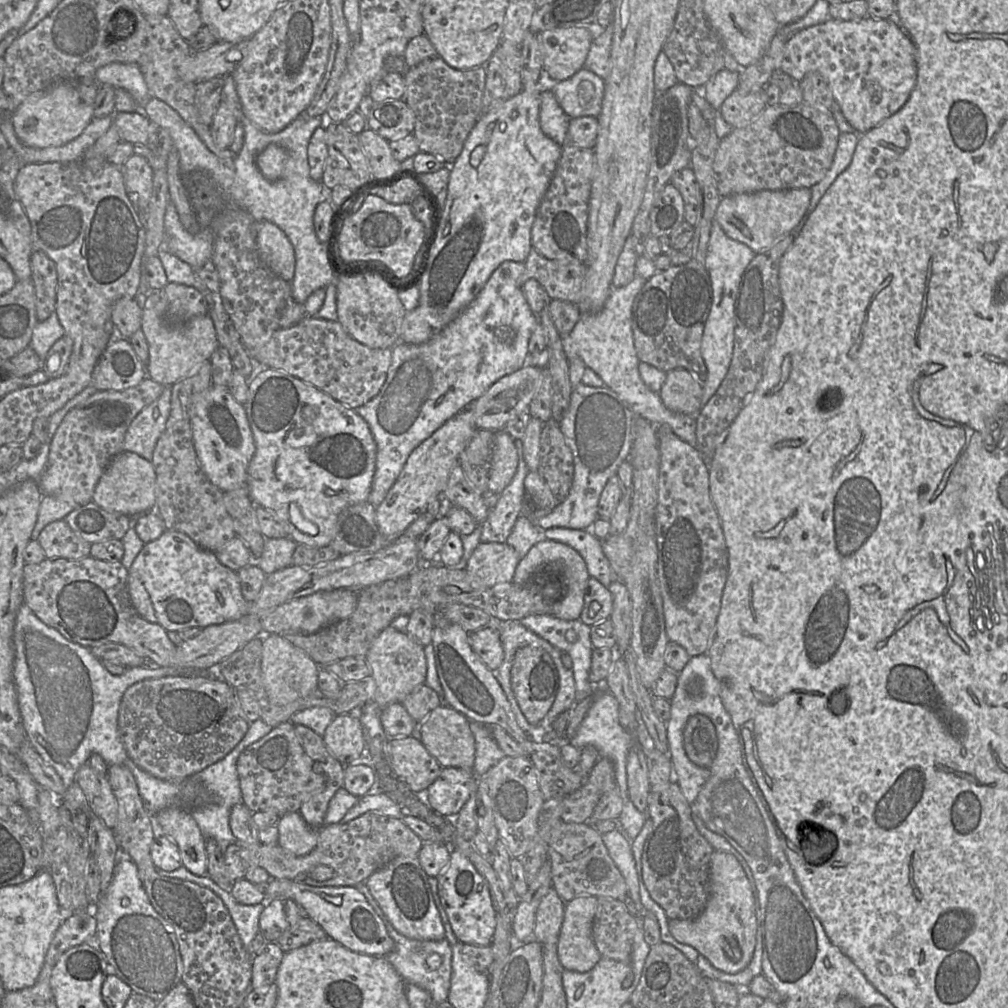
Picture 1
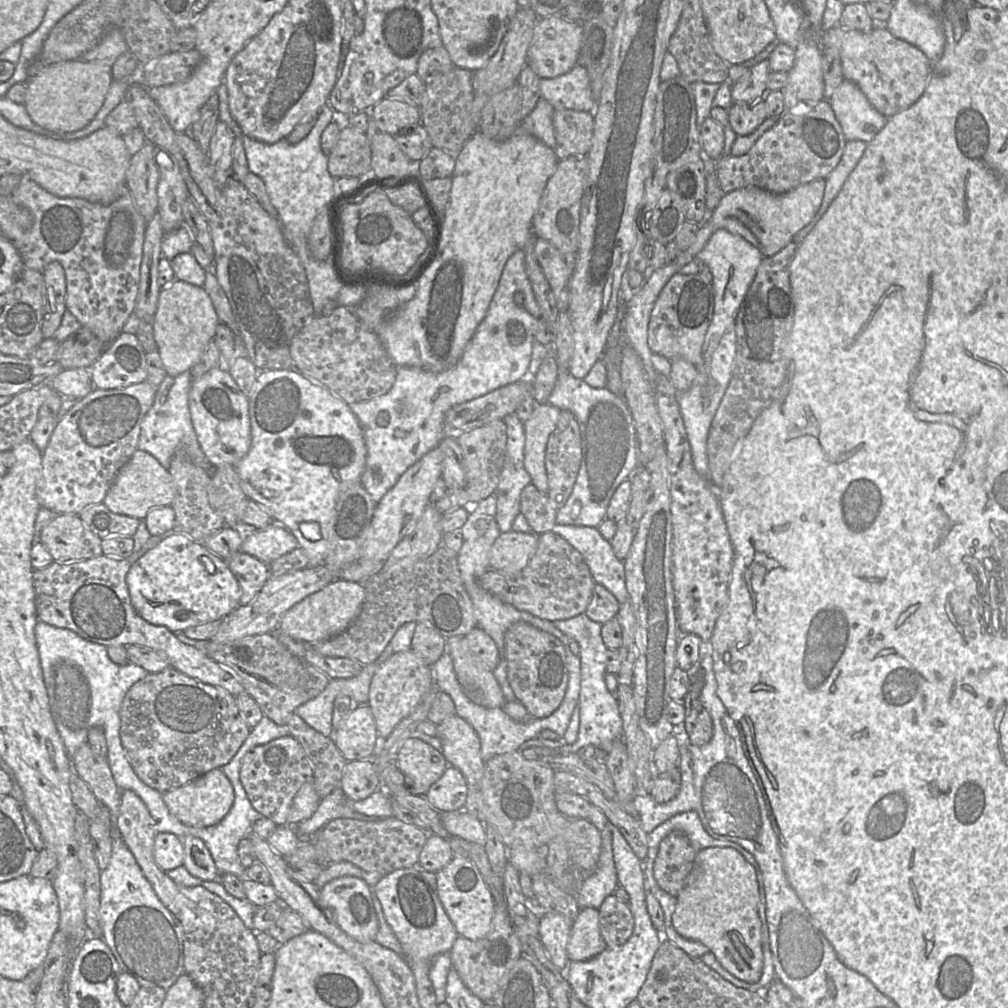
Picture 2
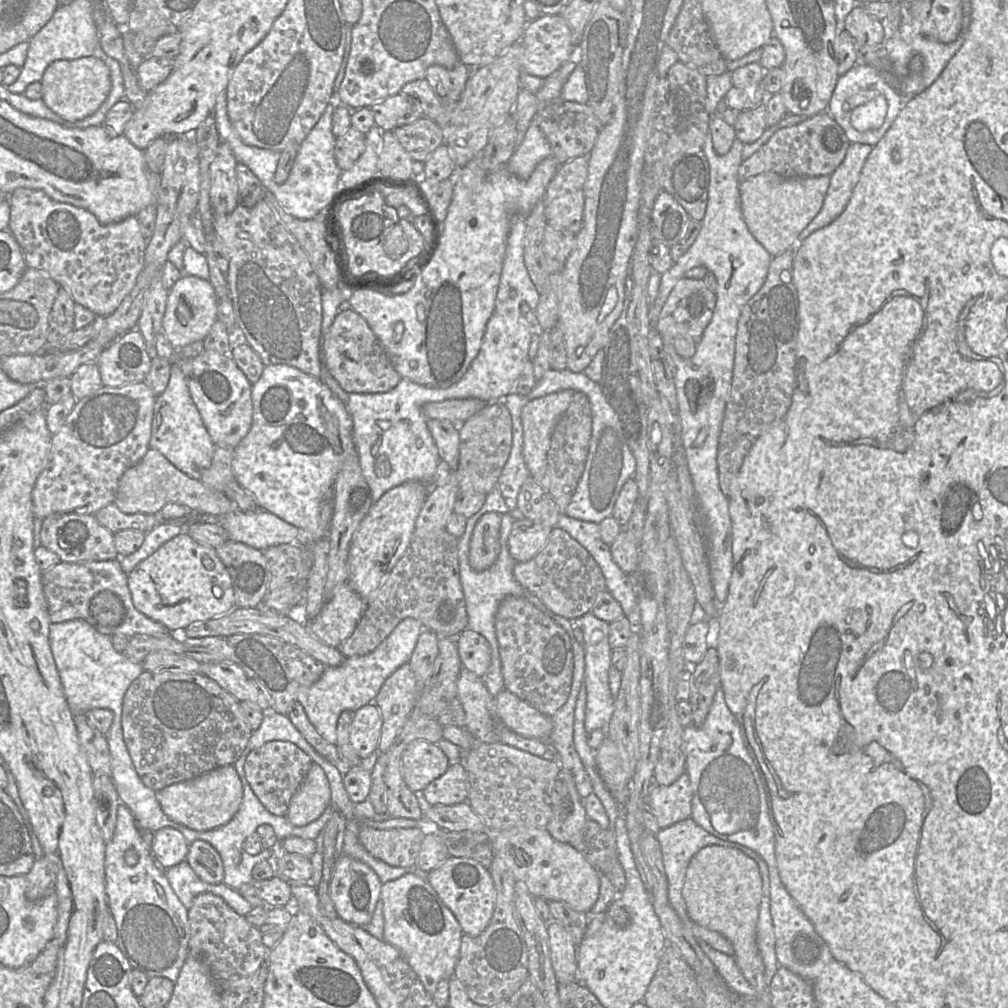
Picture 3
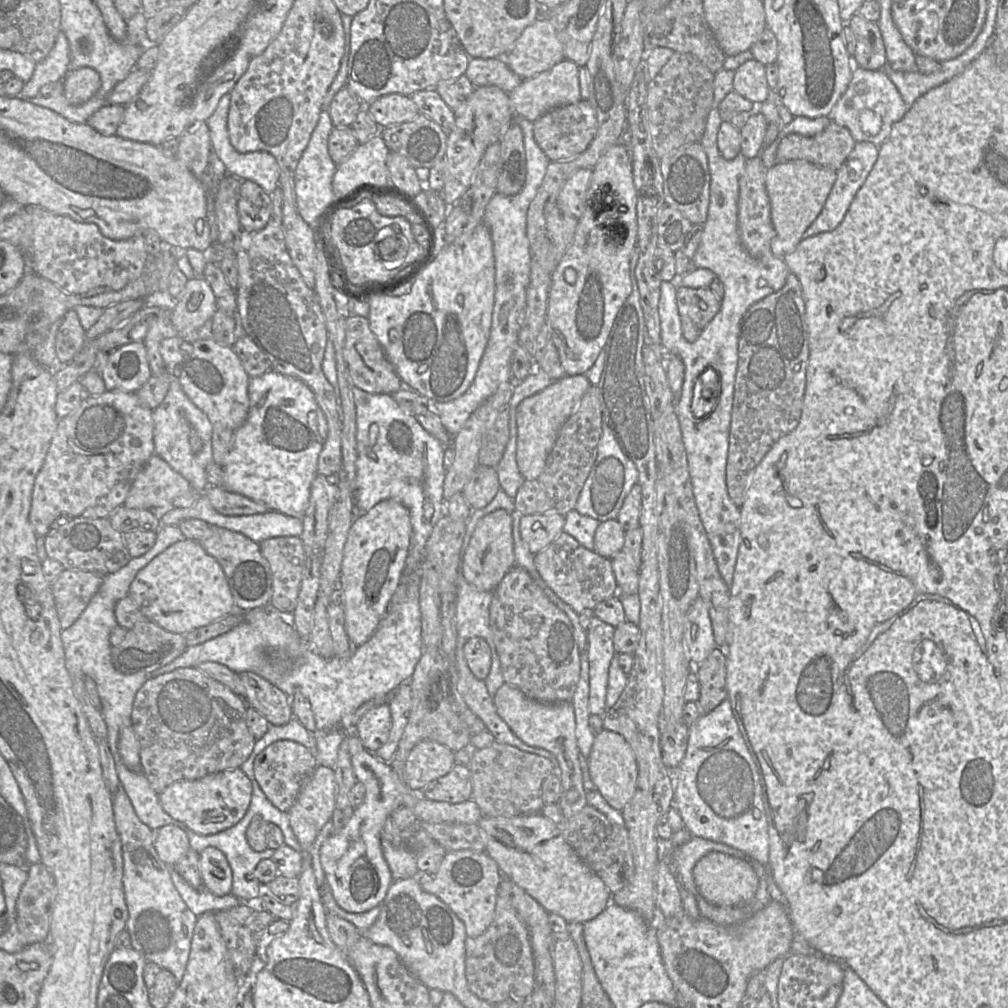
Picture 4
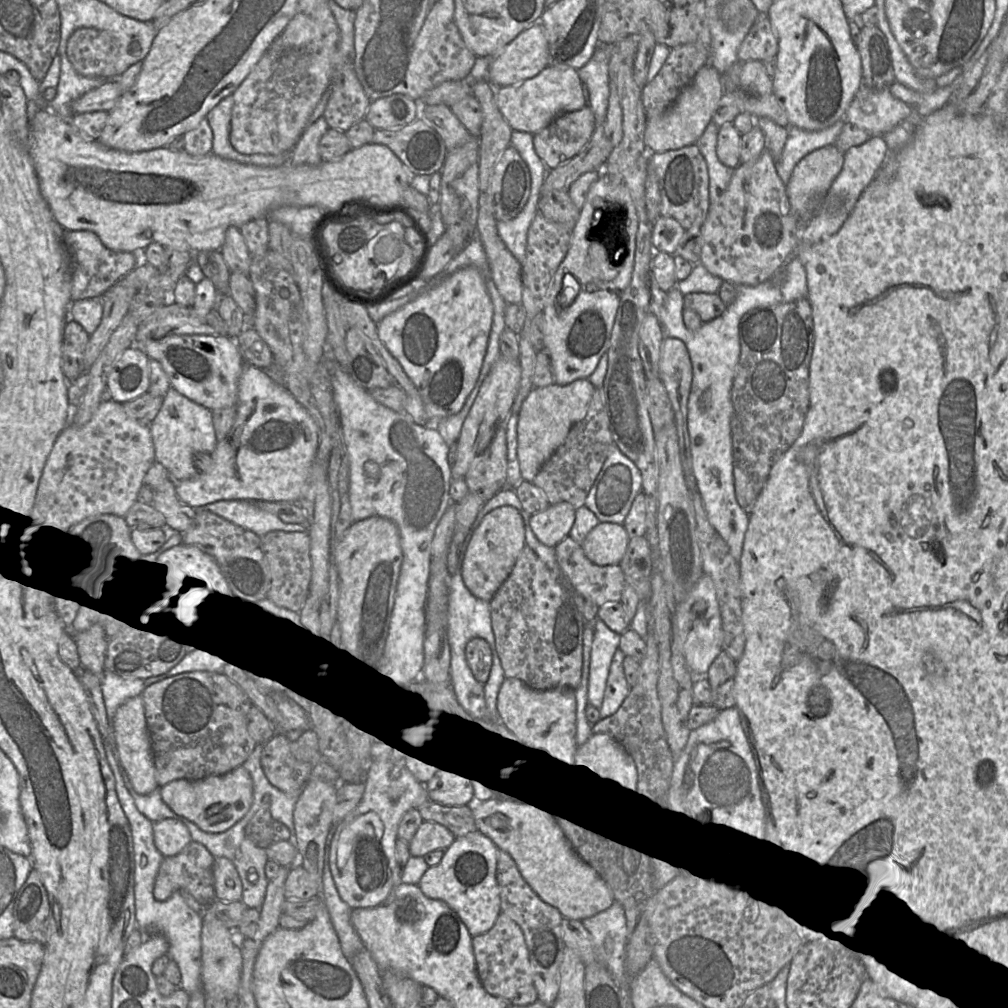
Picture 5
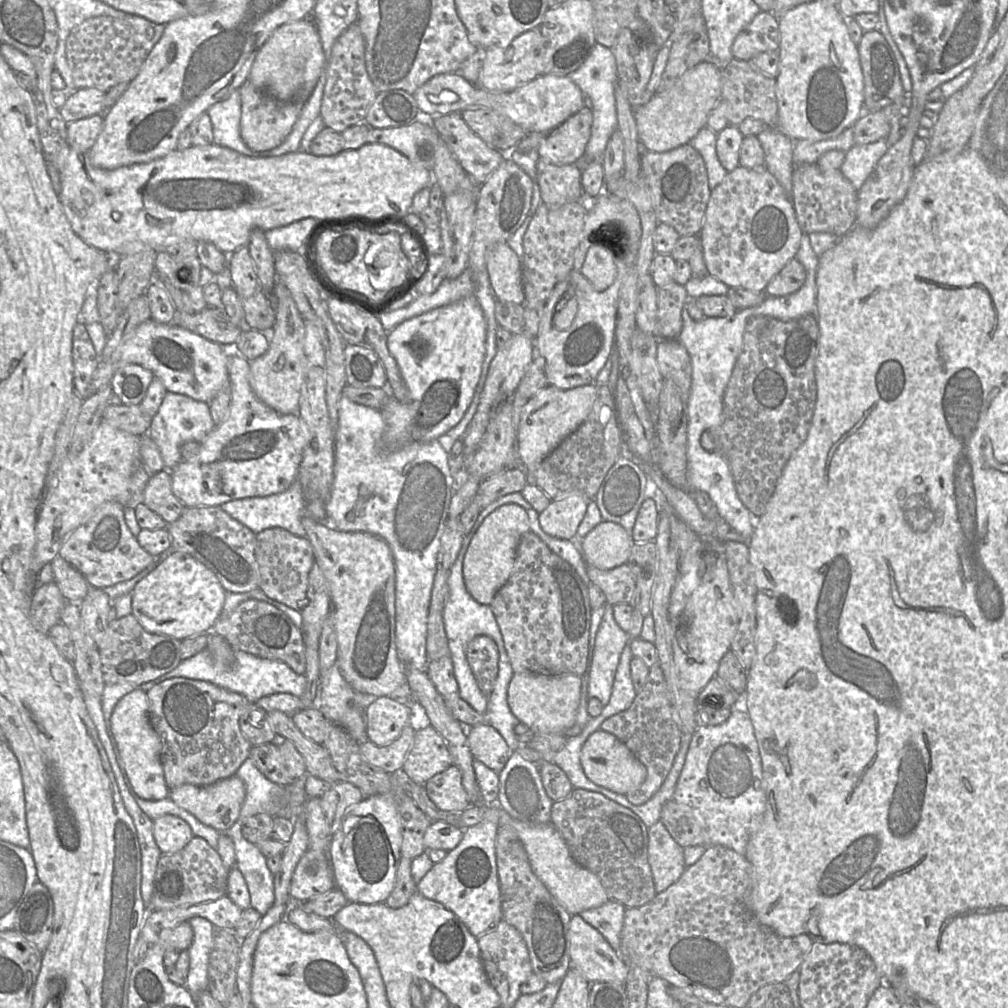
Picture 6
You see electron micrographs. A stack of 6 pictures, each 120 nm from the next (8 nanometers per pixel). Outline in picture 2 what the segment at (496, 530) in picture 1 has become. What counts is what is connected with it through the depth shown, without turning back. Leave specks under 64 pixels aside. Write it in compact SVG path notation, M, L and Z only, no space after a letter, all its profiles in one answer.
M515 412L504 417L507 428L507 450L504 465L495 490L497 511L494 516L502 533L512 530L515 517L520 513L521 492L532 483L524 466L524 423Z

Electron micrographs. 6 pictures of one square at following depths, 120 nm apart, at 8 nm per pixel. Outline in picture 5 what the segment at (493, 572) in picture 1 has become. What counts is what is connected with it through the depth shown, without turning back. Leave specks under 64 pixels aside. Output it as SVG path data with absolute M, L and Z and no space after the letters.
M560 502L549 505L542 512L535 513L530 517L530 527L539 542L545 546L555 547L563 539L569 536L575 521L576 509L568 502Z

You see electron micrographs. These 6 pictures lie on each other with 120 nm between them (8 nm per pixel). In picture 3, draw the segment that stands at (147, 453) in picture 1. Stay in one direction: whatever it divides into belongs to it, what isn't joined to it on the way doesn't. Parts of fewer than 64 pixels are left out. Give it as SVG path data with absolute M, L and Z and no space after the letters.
M204 340L196 341L176 350L175 361L171 363L169 383L165 391L155 400L149 442L150 448L159 451L178 470L195 480L200 480L203 473L211 466L215 444L191 398L186 378L179 363L195 358L203 351Z

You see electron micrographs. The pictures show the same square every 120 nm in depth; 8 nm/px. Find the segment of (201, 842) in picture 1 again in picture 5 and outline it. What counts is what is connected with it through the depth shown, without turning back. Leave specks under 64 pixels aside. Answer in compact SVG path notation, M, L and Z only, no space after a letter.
M225 857L215 858L213 874L216 900L224 902L241 901L243 885L231 860Z

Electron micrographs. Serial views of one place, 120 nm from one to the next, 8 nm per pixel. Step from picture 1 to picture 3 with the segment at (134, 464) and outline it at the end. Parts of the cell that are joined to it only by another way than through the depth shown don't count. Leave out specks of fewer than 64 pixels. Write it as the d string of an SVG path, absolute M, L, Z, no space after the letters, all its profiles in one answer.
M150 448L145 456L128 468L119 479L113 502L125 514L143 513L154 515L169 503L187 506L191 514L223 516L237 510L235 503L223 492L206 487L178 470L159 451Z

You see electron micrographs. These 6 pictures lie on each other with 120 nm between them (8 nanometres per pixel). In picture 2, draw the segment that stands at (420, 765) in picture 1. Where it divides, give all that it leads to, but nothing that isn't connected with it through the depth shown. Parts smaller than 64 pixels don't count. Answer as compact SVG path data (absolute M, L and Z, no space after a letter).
M408 738L400 746L396 762L412 794L425 795L448 767L441 751L418 738Z

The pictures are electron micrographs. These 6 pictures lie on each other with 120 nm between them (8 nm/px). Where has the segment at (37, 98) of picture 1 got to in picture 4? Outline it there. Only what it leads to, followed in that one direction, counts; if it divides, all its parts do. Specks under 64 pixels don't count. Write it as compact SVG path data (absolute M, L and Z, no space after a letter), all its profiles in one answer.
M91 67L68 71L63 79L64 95L67 101L80 105L91 99L101 87L99 73Z

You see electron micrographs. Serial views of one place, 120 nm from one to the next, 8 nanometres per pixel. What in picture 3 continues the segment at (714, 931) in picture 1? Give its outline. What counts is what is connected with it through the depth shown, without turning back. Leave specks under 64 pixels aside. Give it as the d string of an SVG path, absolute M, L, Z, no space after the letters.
M738 844L737 848L708 845L700 849L690 860L686 870L682 896L690 919L709 930L726 937L734 949L735 961L743 976L756 990L758 998L770 1004L769 986L765 984L764 965L756 943L756 921L764 892L764 883L769 885L768 867L753 850Z

